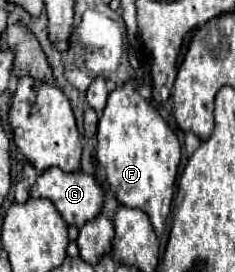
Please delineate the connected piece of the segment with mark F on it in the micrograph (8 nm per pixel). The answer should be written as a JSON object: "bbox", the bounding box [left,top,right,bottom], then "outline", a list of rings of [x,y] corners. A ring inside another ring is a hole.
{"bbox":[96,79,180,235],"outline":[[[132,79],[108,95],[108,105],[98,121],[96,159],[104,167],[118,203],[144,209],[156,234],[162,235],[179,176],[180,141],[150,101],[138,95],[136,87],[138,83]]]}

